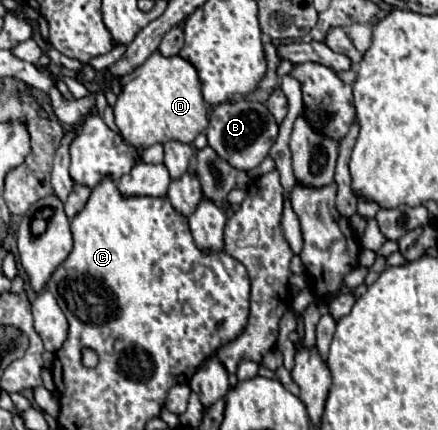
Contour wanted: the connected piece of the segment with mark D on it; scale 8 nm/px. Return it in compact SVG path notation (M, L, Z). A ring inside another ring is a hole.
M159 51L133 73L121 77L121 95L117 97L113 113L123 139L141 149L167 141L191 145L209 125L207 105L201 95L201 81L195 67L179 55L163 57Z

